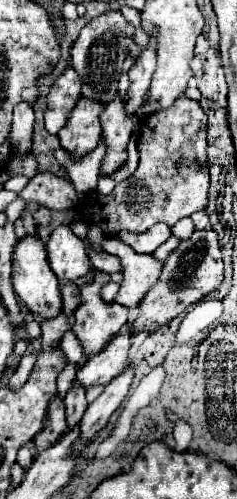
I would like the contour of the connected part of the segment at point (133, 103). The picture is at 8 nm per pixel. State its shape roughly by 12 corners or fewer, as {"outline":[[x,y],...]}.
{"outline":[[154,37],[128,71],[124,107],[134,115],[142,107],[156,69]]}

